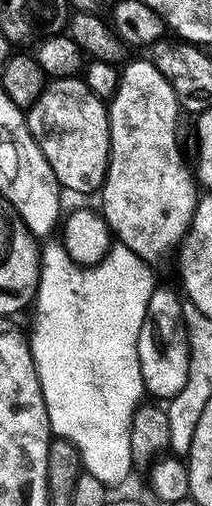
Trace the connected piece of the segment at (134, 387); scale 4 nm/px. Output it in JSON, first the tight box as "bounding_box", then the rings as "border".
{"bounding_box":[29,240,155,484],"border":[[[55,240],[48,241],[48,246],[44,245],[41,250],[41,261],[39,263],[39,284],[37,287],[37,299],[34,301],[34,309],[37,308],[37,312],[35,314],[35,332],[30,335],[29,345],[31,347],[31,355],[33,356],[33,360],[35,361],[35,371],[37,372],[37,376],[41,380],[41,392],[45,396],[45,408],[49,412],[49,424],[51,425],[51,433],[52,435],[58,436],[60,438],[64,438],[67,442],[72,442],[75,445],[76,450],[79,452],[79,461],[81,463],[82,469],[86,471],[88,474],[92,474],[93,476],[97,476],[97,480],[101,480],[105,484],[112,484],[111,482],[123,482],[127,477],[131,474],[131,463],[133,463],[133,457],[131,454],[130,448],[130,430],[131,430],[131,418],[135,414],[136,407],[139,406],[141,399],[145,394],[145,387],[143,384],[143,377],[141,376],[141,360],[139,359],[139,337],[141,336],[141,324],[145,320],[145,316],[148,314],[149,307],[151,305],[151,293],[155,290],[155,278],[151,275],[152,267],[148,265],[148,263],[144,262],[143,259],[139,258],[134,254],[128,246],[124,246],[122,244],[115,244],[108,249],[103,261],[96,264],[96,266],[88,266],[86,268],[81,267],[73,261],[70,256],[67,255],[67,250],[63,246],[62,241]]]}

